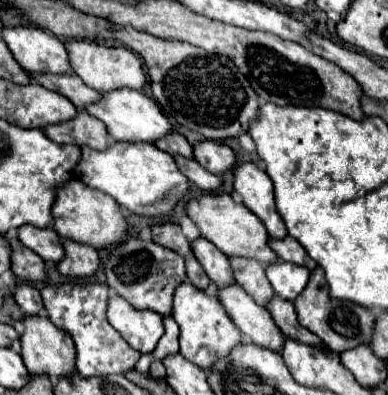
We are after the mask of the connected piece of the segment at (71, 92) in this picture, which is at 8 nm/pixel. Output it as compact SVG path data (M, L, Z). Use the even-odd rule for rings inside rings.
M29 74L29 78L33 78L37 84L45 86L53 92L63 94L65 98L69 98L75 104L75 108L83 108L83 106L99 100L99 92L85 86L75 74L71 74L71 76L31 76Z

